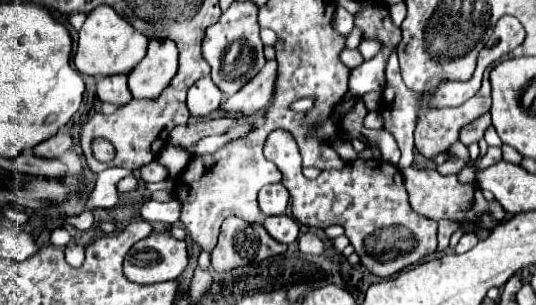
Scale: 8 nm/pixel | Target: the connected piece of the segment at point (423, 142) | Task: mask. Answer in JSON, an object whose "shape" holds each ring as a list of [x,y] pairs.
{"shape":[[[483,85],[481,91],[469,99],[461,107],[447,107],[447,109],[431,109],[423,107],[417,115],[415,127],[415,147],[417,151],[431,159],[435,153],[449,149],[455,141],[459,141],[459,131],[487,113],[491,107],[489,85]]]}

